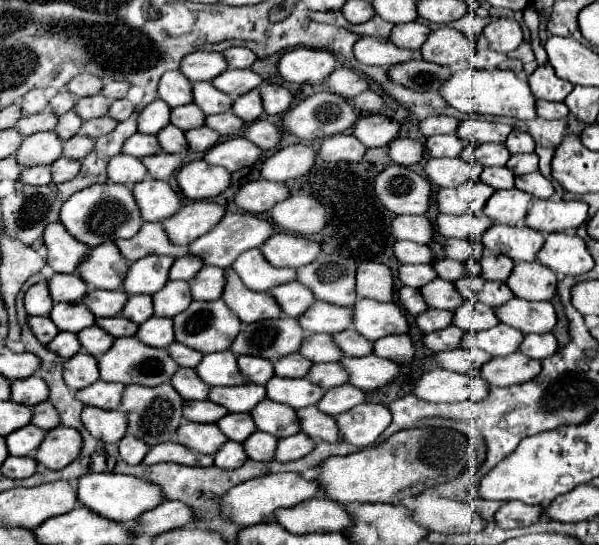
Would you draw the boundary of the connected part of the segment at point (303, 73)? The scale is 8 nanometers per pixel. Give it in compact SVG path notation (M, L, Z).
M299 47L279 59L279 75L289 83L321 83L337 65L329 51Z

